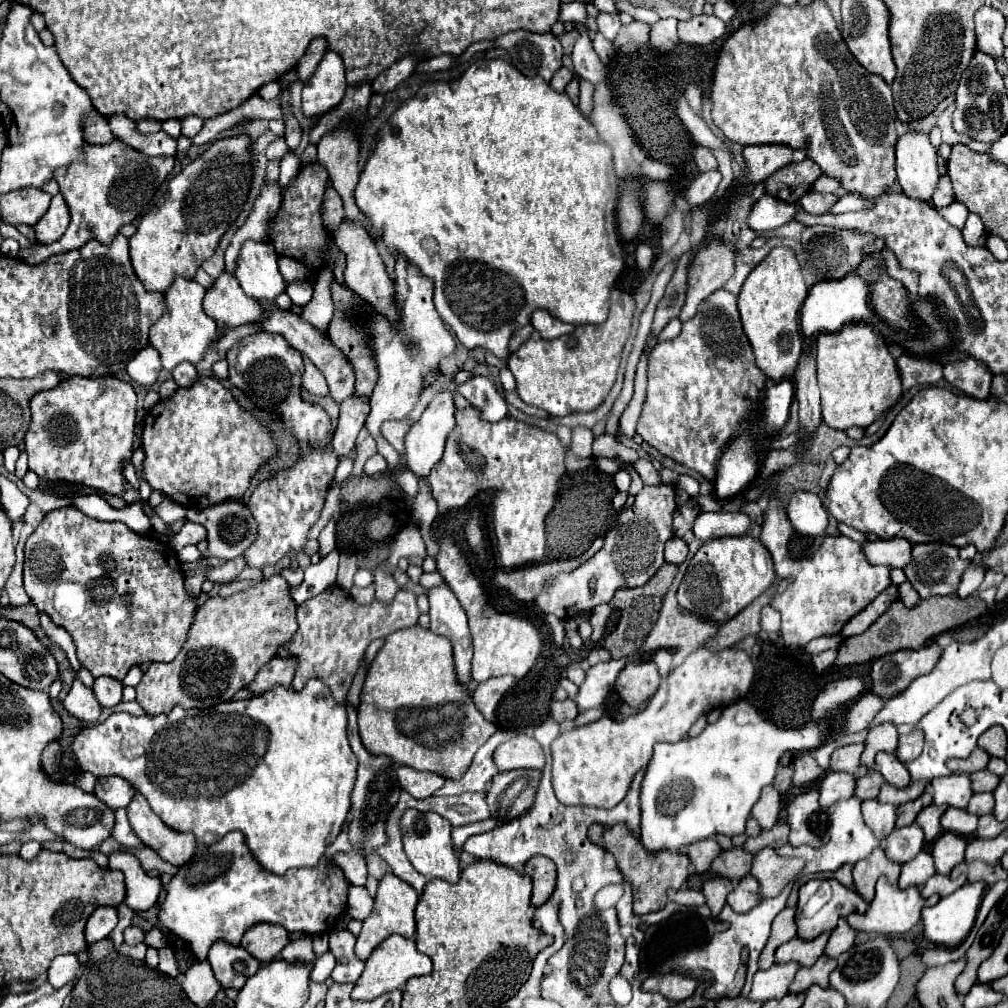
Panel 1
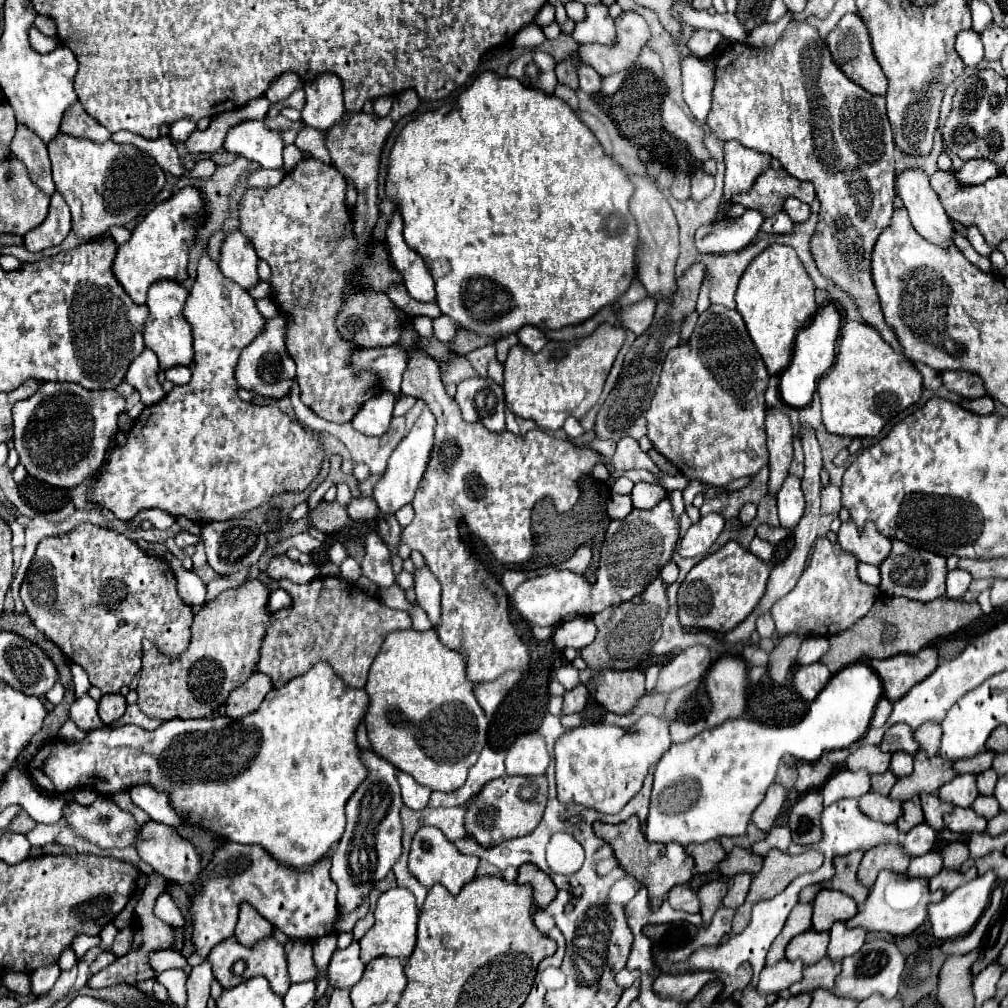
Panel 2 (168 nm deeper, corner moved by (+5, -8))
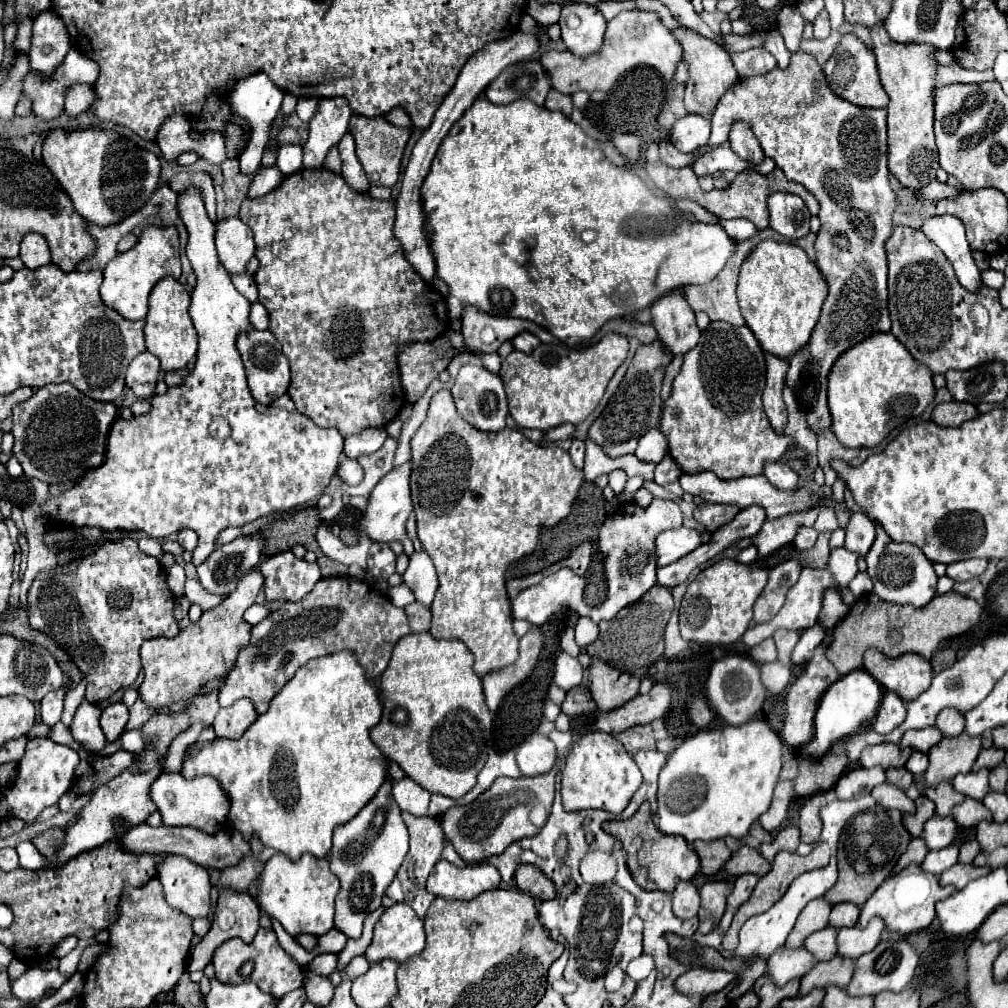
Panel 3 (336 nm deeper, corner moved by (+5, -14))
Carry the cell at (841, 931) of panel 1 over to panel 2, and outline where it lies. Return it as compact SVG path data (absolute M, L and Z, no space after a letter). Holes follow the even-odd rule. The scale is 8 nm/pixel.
M834 923L830 929L828 957L834 957L834 961L840 961L848 955L854 955L864 945L864 939L866 939L866 929L862 927L848 929L844 923Z

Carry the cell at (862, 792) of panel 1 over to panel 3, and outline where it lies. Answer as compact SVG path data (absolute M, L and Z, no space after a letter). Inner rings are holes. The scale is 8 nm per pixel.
M904 767L886 771L886 783L896 783L896 787L902 791L906 791L912 785L912 781L914 781L914 775L910 771L906 771Z

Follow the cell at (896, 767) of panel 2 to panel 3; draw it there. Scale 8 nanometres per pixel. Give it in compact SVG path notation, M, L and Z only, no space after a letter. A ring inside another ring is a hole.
M914 751L910 755L910 759L906 761L906 769L912 771L914 775L920 775L924 769L926 769L928 761L926 761L926 753L920 753L920 751Z

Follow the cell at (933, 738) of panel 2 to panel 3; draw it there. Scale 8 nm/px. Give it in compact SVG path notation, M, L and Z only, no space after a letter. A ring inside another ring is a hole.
M946 709L938 715L936 727L944 737L958 737L964 731L964 715L954 709Z

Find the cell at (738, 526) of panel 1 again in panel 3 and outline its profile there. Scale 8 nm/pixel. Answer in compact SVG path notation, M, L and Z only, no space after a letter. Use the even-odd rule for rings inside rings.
M670 529L662 531L656 537L656 551L658 551L658 565L670 565L682 557L686 557L690 551L702 545L702 533L696 529Z

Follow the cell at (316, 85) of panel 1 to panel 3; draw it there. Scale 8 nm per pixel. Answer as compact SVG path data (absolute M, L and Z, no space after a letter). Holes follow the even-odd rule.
M342 97L318 99L318 109L310 119L310 135L304 151L302 167L318 169L332 145L338 145L342 135L348 131L350 105Z

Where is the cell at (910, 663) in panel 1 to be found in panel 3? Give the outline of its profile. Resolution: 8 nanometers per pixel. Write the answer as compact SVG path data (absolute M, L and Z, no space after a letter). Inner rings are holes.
M870 649L864 655L864 669L890 693L896 693L902 701L914 701L922 695L932 681L930 661L916 653L906 653L896 659L886 659L882 653Z

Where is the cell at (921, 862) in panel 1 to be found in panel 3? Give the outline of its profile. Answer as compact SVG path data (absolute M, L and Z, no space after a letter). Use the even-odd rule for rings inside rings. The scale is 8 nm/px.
M950 845L946 849L930 851L920 867L922 867L922 871L928 871L932 875L942 875L942 871L952 867L956 861L958 861L958 847Z

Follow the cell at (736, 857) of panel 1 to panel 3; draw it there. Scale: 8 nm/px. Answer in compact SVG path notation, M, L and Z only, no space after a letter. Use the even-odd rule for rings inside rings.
M742 847L736 851L730 861L726 863L726 873L728 875L744 875L744 873L754 873L754 875L766 875L770 871L770 861L766 861L762 855L758 855L758 849L752 847Z

